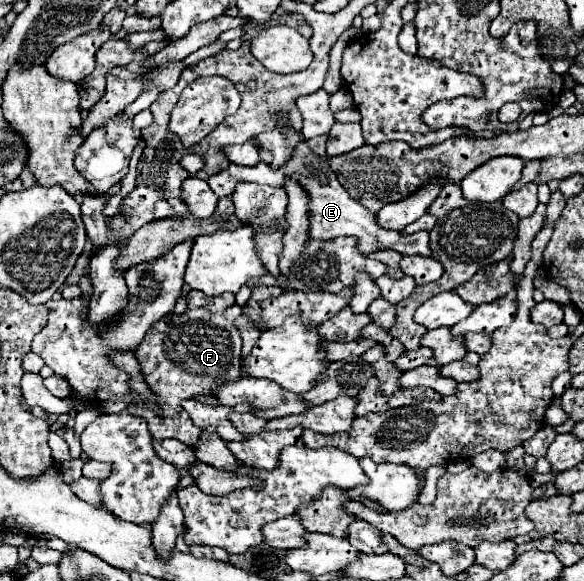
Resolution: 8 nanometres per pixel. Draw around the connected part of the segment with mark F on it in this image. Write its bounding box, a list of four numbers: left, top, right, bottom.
[127,305,243,445]

